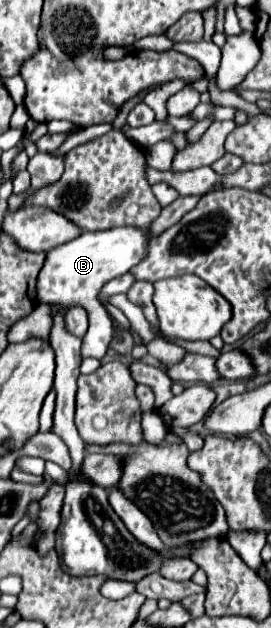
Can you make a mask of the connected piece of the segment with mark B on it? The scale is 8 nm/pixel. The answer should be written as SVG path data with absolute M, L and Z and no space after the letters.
M116 226L112 230L102 232L82 232L72 242L66 242L62 246L56 246L46 254L46 262L38 274L36 292L38 302L60 302L70 306L82 306L88 310L90 328L82 342L82 358L102 358L110 346L112 340L112 326L110 318L106 316L104 306L98 300L98 294L102 286L116 278L126 274L132 266L142 262L146 258L146 248L152 240L150 228L136 228L136 226Z

